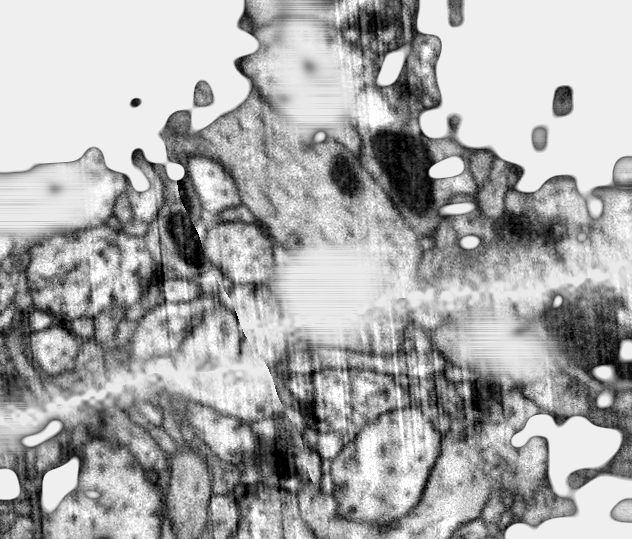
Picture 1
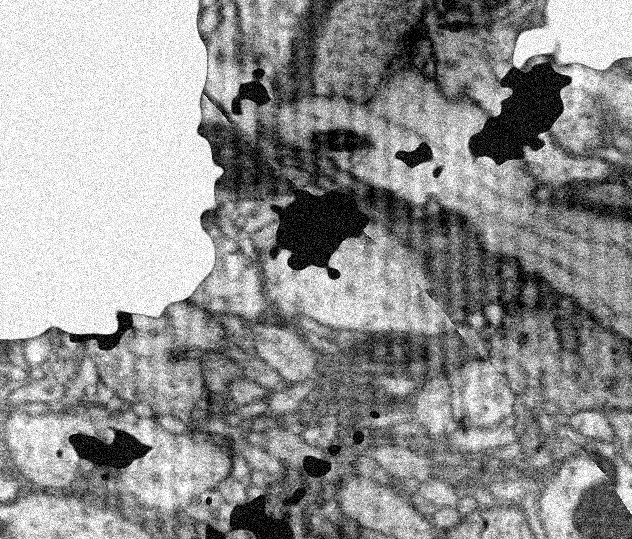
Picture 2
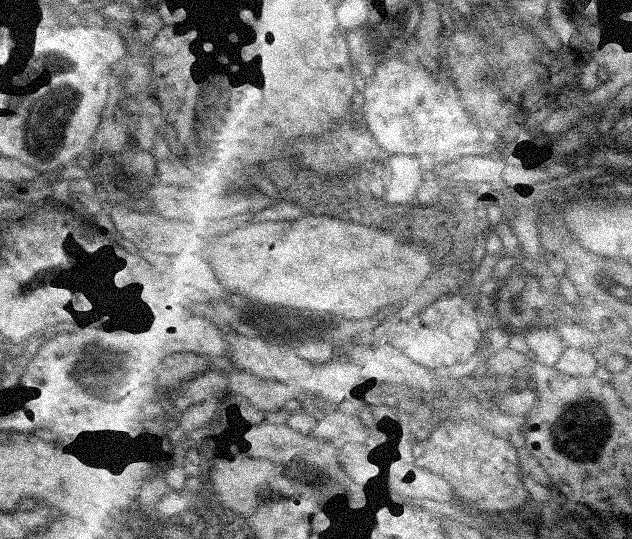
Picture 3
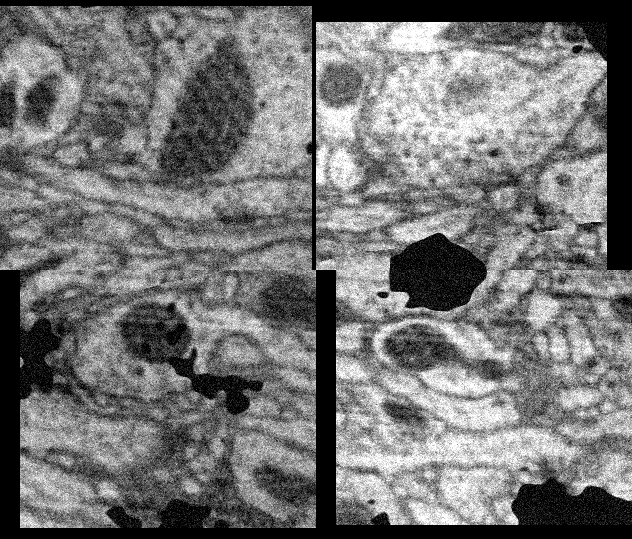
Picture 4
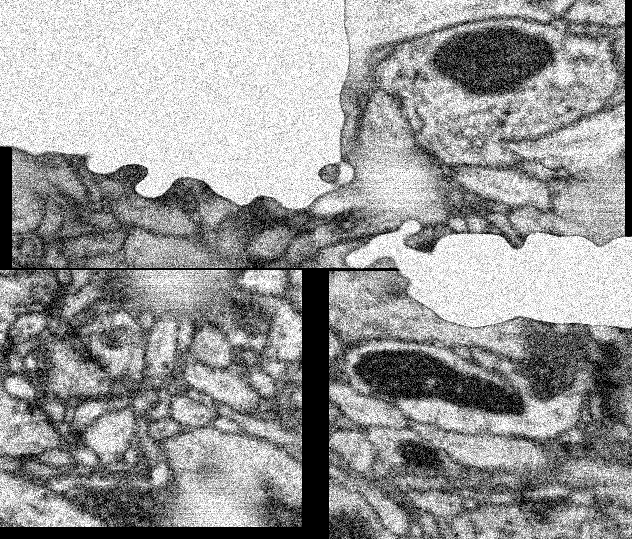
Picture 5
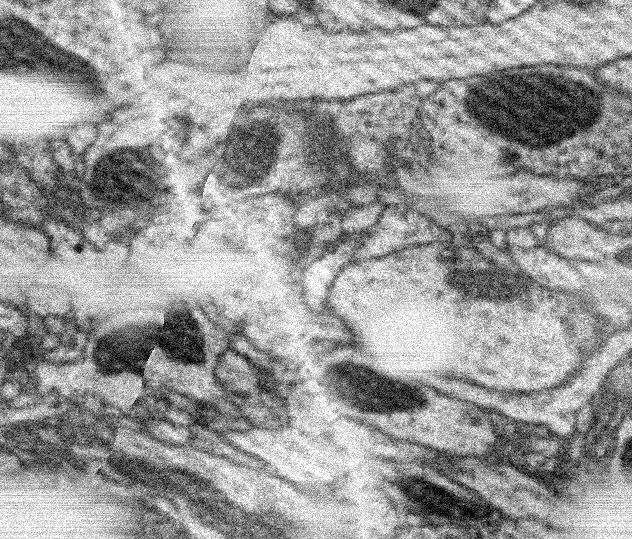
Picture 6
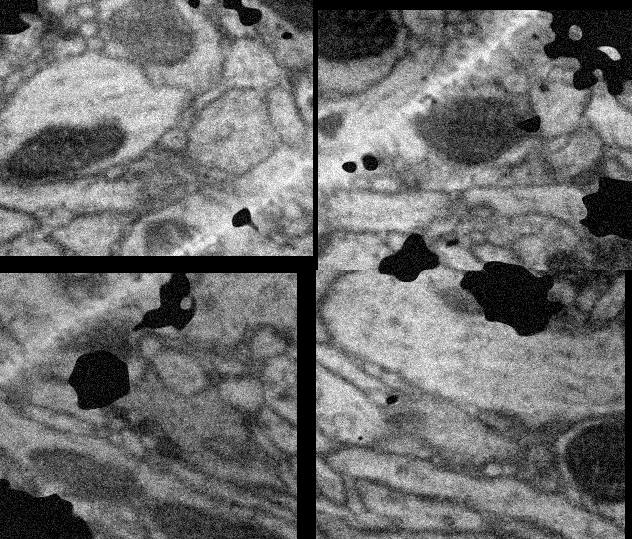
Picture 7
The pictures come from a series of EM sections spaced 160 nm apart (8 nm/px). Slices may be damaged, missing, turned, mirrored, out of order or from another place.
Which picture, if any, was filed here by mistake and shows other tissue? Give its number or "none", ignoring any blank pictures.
1

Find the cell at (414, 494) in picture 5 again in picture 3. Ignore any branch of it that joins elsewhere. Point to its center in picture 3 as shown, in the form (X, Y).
(485, 470)

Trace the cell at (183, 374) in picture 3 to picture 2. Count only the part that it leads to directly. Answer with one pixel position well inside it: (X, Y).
(219, 370)

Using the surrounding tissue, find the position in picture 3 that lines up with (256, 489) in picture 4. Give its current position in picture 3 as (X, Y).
(222, 499)

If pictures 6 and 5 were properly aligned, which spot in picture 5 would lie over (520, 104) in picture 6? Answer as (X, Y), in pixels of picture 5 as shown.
(471, 64)

